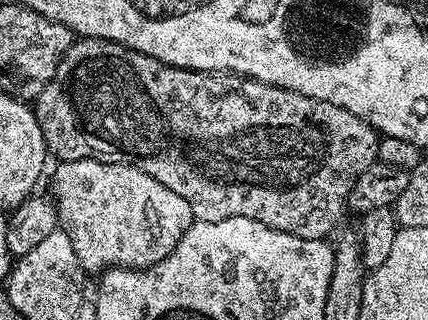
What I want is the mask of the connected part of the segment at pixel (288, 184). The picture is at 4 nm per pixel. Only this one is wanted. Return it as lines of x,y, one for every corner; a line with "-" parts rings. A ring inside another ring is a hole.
93,36
73,39
70,50
66,50
62,62
58,62
58,70
54,70
54,78
50,78
42,94
36,96
34,111
38,126
42,126
42,138
49,153
53,157
57,156
57,161
105,160
111,164
129,164
150,174
150,178
158,178
162,186
167,186
174,190
174,194
186,198
196,220
222,222
226,218
239,216
254,218
274,230
282,230
286,234
311,240
331,237
331,232
335,233
341,227
340,219
348,208
348,195
352,193
354,182
358,182
358,174
377,163
376,151
380,145
380,136
376,129
362,118
350,114
350,110
334,106
334,102
322,102
318,98
310,98
306,94
298,94
282,86
251,80
249,76
237,76
235,72
199,72
193,68
170,66
158,58
127,48
125,44
116,44
113,40
99,40

